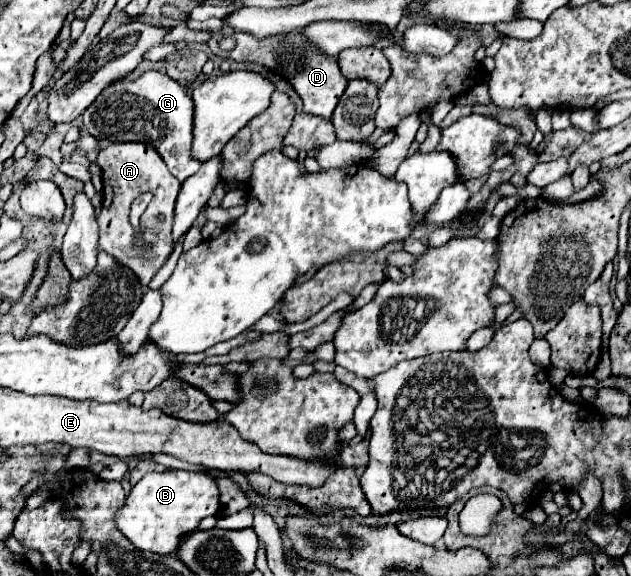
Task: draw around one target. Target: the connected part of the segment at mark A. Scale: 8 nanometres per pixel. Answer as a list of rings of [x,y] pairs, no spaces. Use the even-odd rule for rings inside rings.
[[[113,142],[99,150],[97,162],[103,170],[103,210],[97,216],[99,222],[99,248],[103,248],[113,258],[119,258],[125,266],[131,266],[139,280],[143,282],[143,288],[147,290],[149,280],[155,276],[155,272],[167,262],[171,250],[171,218],[173,218],[173,206],[175,206],[175,194],[179,194],[179,180],[167,170],[167,164],[155,152],[155,148],[141,144],[141,142]],[[151,192],[151,208],[141,218],[141,232],[143,242],[149,246],[149,250],[135,248],[135,230],[129,224],[129,208],[131,202],[143,194]]]

